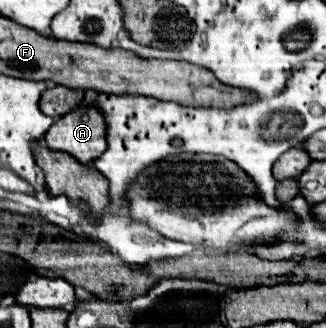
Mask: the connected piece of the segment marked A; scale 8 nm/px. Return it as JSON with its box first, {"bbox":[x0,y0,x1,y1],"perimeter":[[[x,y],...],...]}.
{"bbox":[46,107,106,165],"perimeter":[[[78,107],[72,113],[56,119],[46,131],[48,149],[66,151],[82,165],[92,163],[106,149],[106,125],[94,107]]]}

